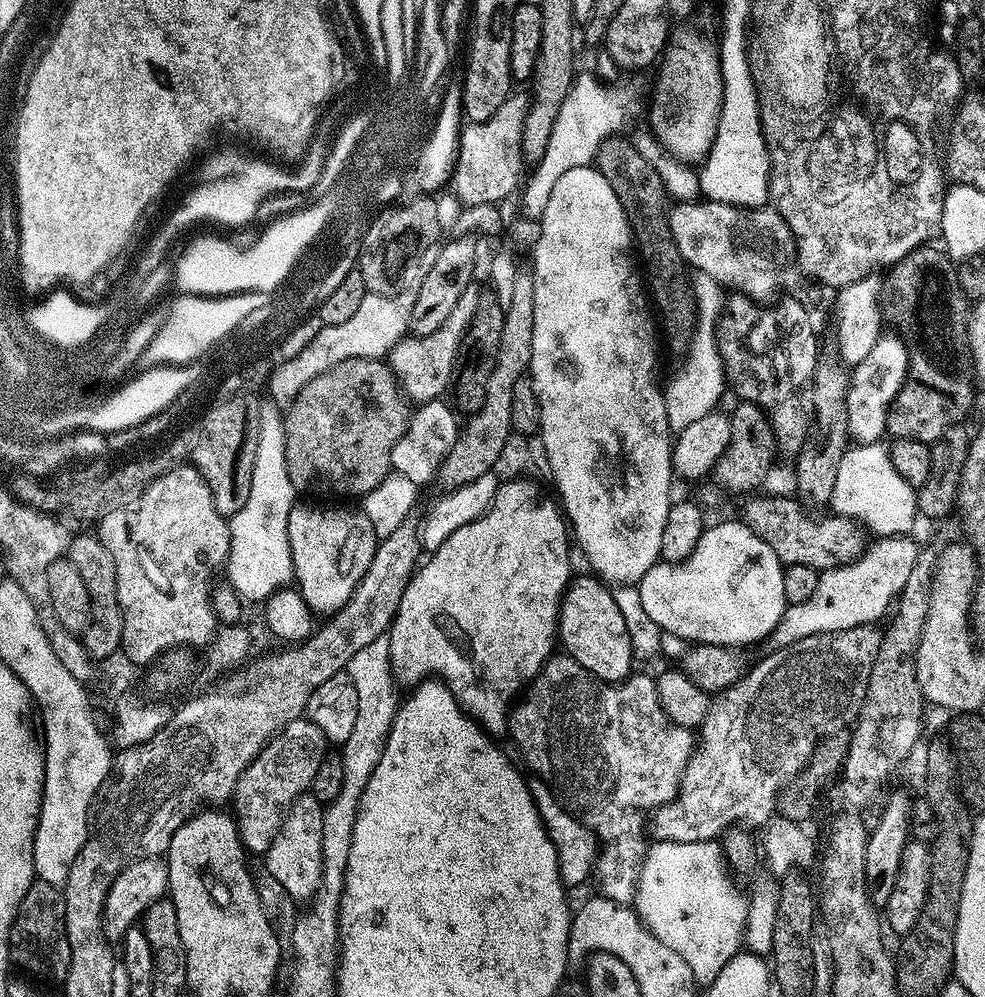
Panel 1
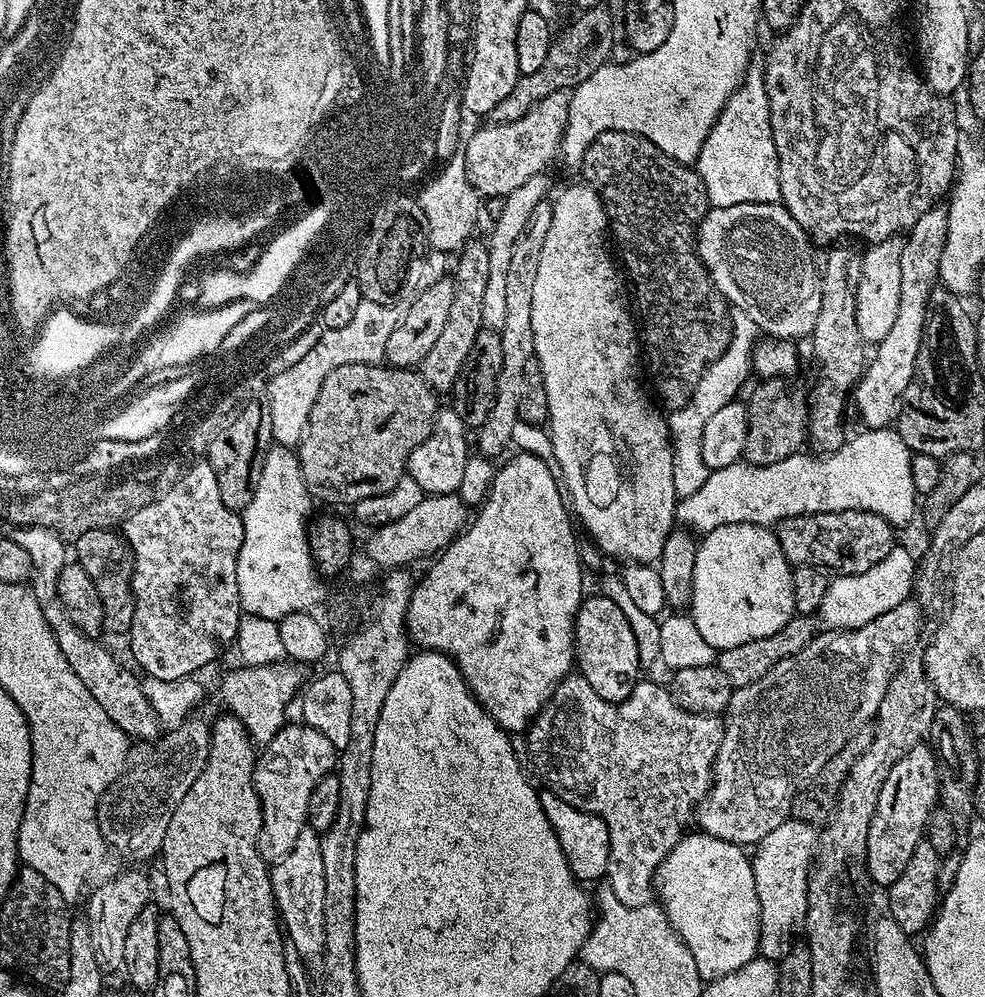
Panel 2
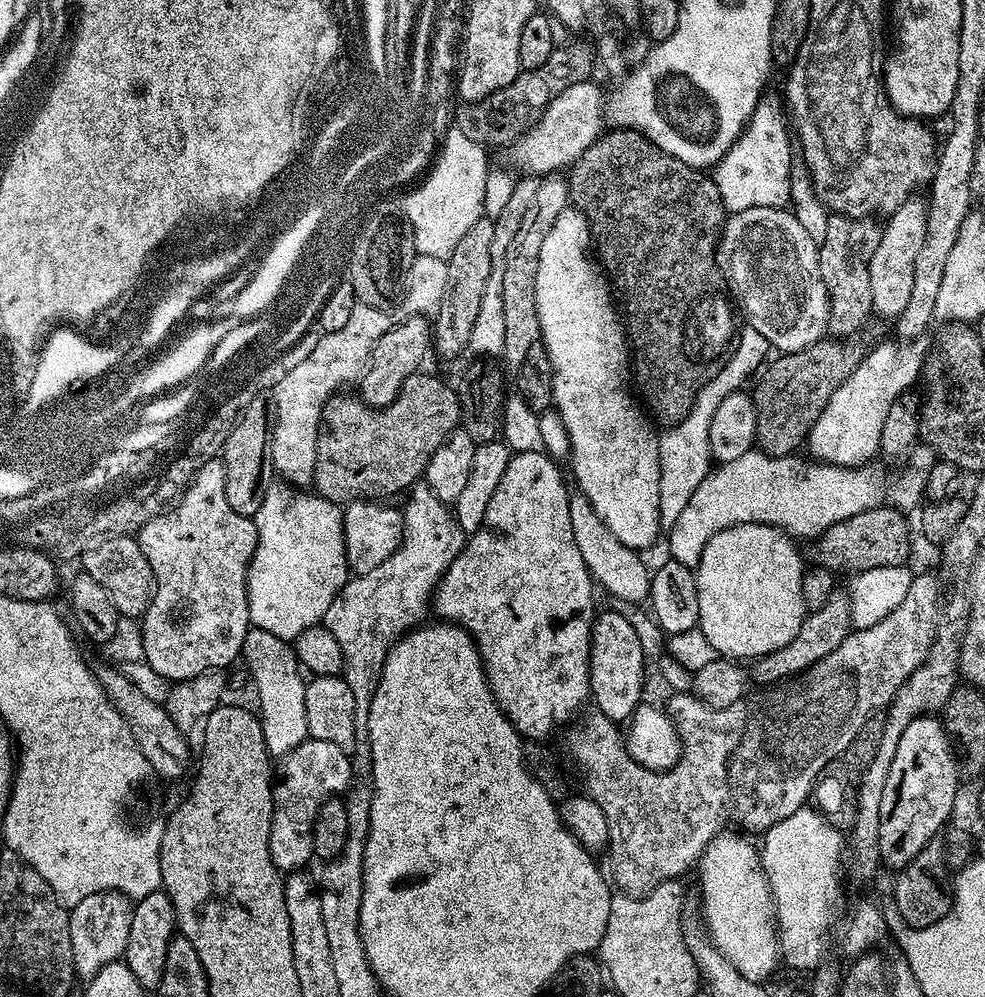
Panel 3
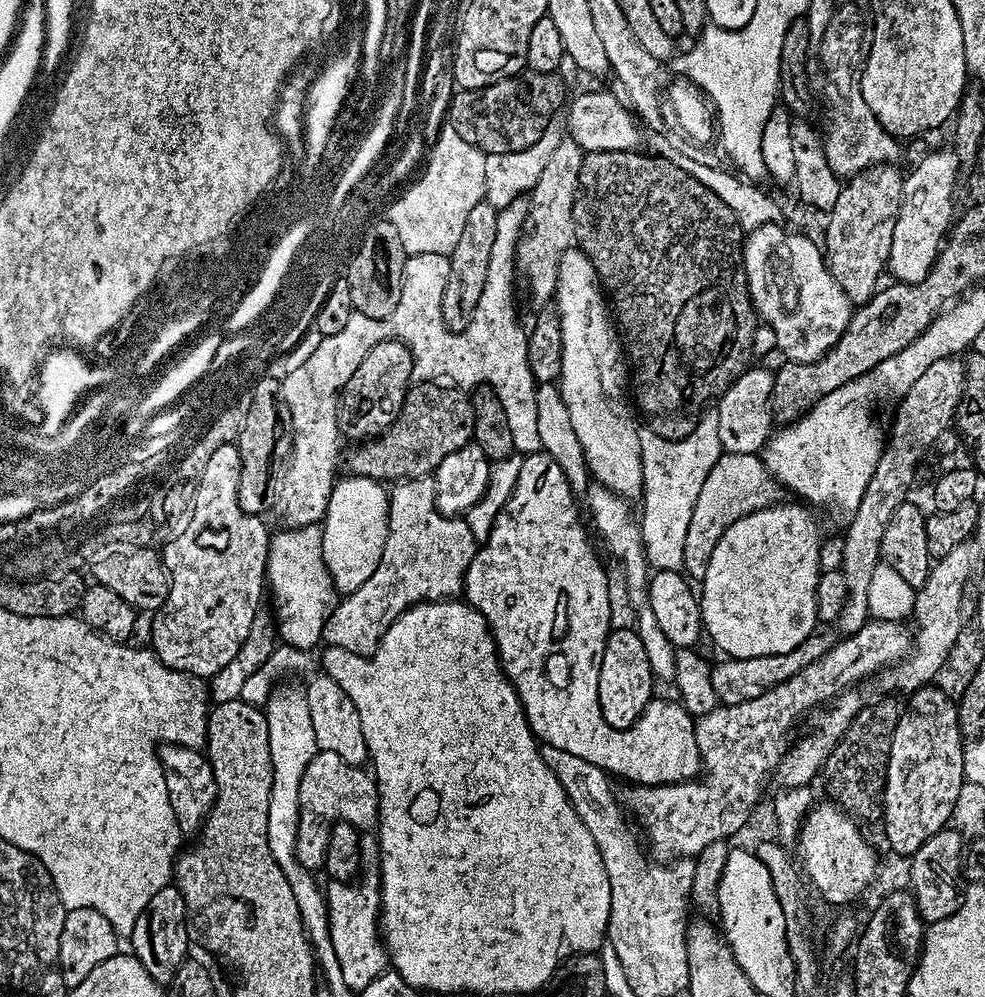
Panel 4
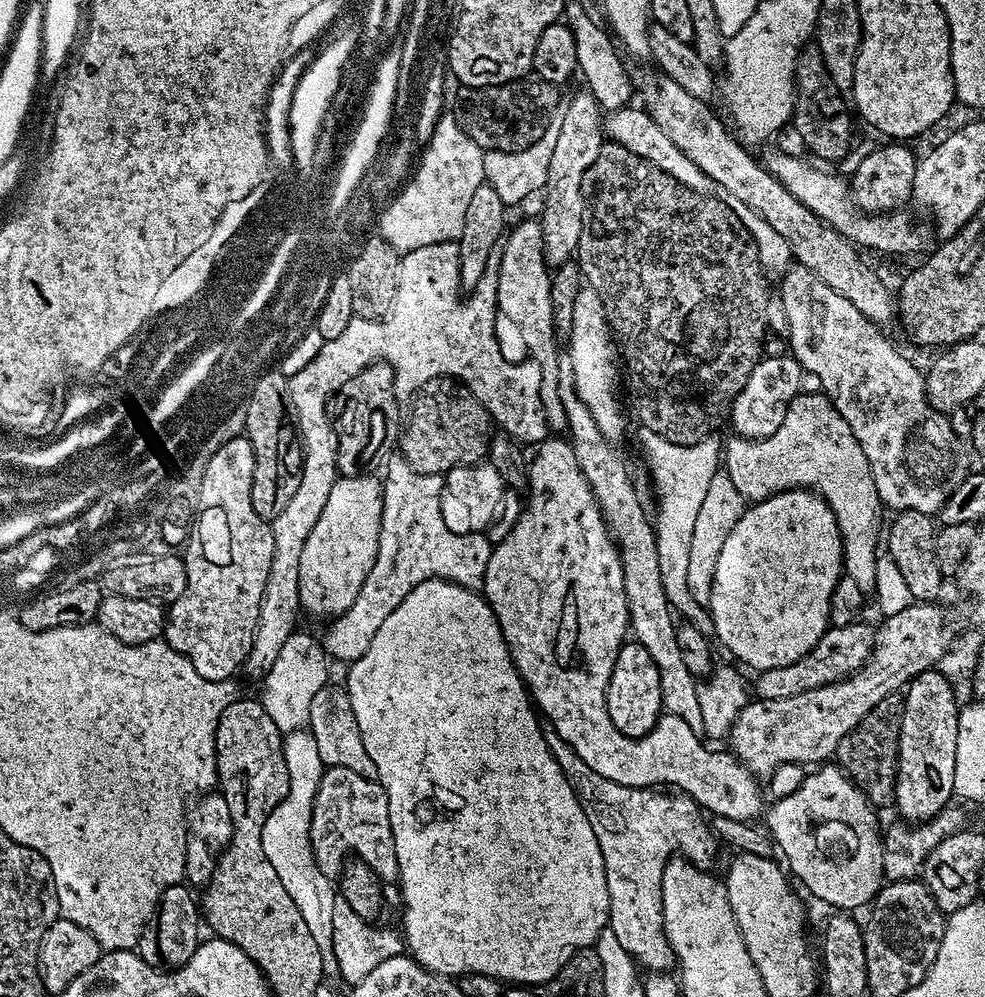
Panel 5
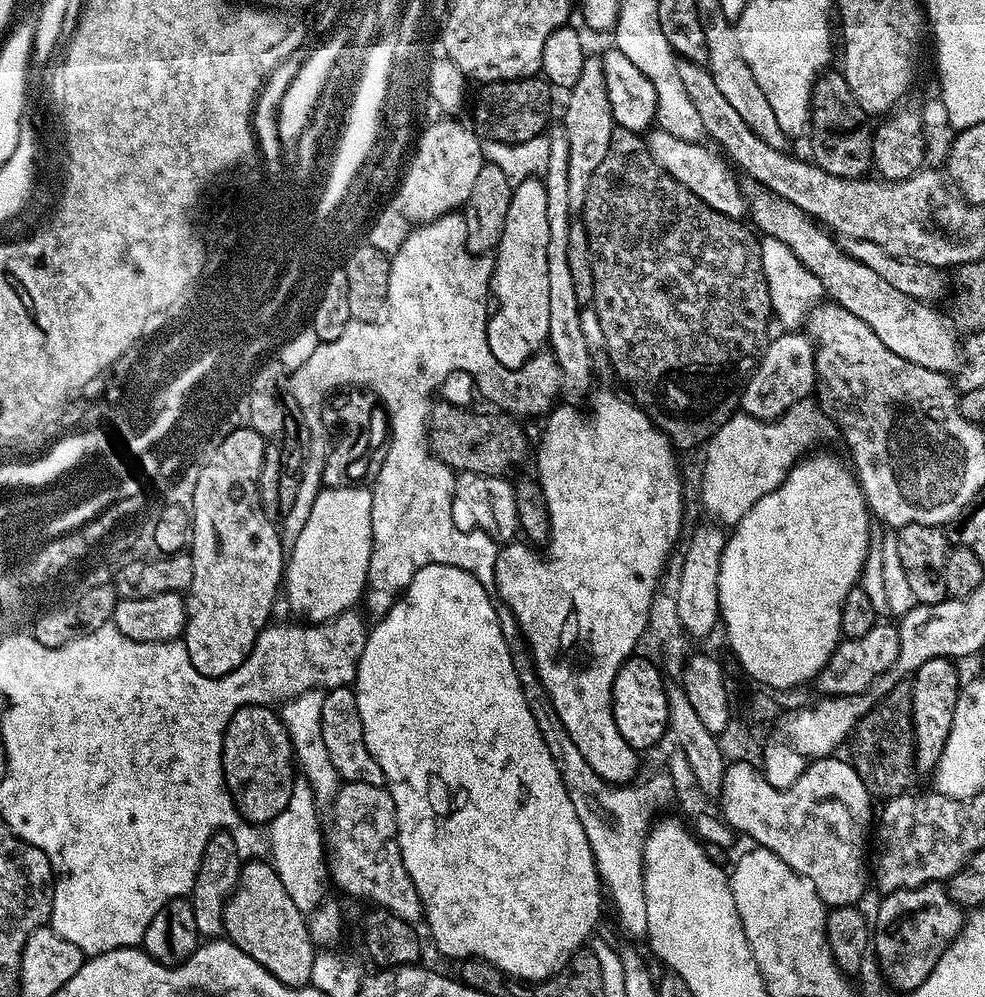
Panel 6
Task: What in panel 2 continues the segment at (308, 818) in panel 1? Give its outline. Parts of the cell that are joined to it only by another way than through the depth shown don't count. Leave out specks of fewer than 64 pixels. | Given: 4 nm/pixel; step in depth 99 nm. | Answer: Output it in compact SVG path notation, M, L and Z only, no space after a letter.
M305 826L302 830L302 834L298 834L298 842L294 842L294 850L290 850L290 854L286 858L282 858L279 862L271 865L270 875L272 877L272 893L276 899L276 911L278 918L282 923L283 931L286 933L286 939L293 943L292 952L295 955L300 955L300 958L306 958L302 956L312 956L321 951L324 946L324 939L326 938L326 926L324 925L324 915L326 914L326 874L322 874L322 846L320 845L321 833L316 832L312 827Z

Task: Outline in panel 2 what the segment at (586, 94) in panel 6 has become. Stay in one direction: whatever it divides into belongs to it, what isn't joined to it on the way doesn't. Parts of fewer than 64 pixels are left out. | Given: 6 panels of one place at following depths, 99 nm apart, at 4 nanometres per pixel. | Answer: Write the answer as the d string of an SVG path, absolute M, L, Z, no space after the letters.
M551 203L534 206L532 217L526 222L522 234L518 234L510 250L510 263L506 273L506 320L498 329L502 338L502 370L496 387L496 401L490 410L490 418L474 432L474 448L484 456L500 456L512 444L514 426L518 423L518 394L525 383L524 367L534 356L534 282L538 279L538 262L542 259L542 242L552 221Z

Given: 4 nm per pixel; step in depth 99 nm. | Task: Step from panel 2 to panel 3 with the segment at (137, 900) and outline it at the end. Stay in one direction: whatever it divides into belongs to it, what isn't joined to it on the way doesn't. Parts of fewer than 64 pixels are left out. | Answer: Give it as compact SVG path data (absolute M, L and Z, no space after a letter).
M115 890L99 892L82 898L82 902L71 905L68 921L70 922L70 946L76 975L81 981L93 980L108 964L117 963L126 950L130 938L130 922L134 904L129 897Z

